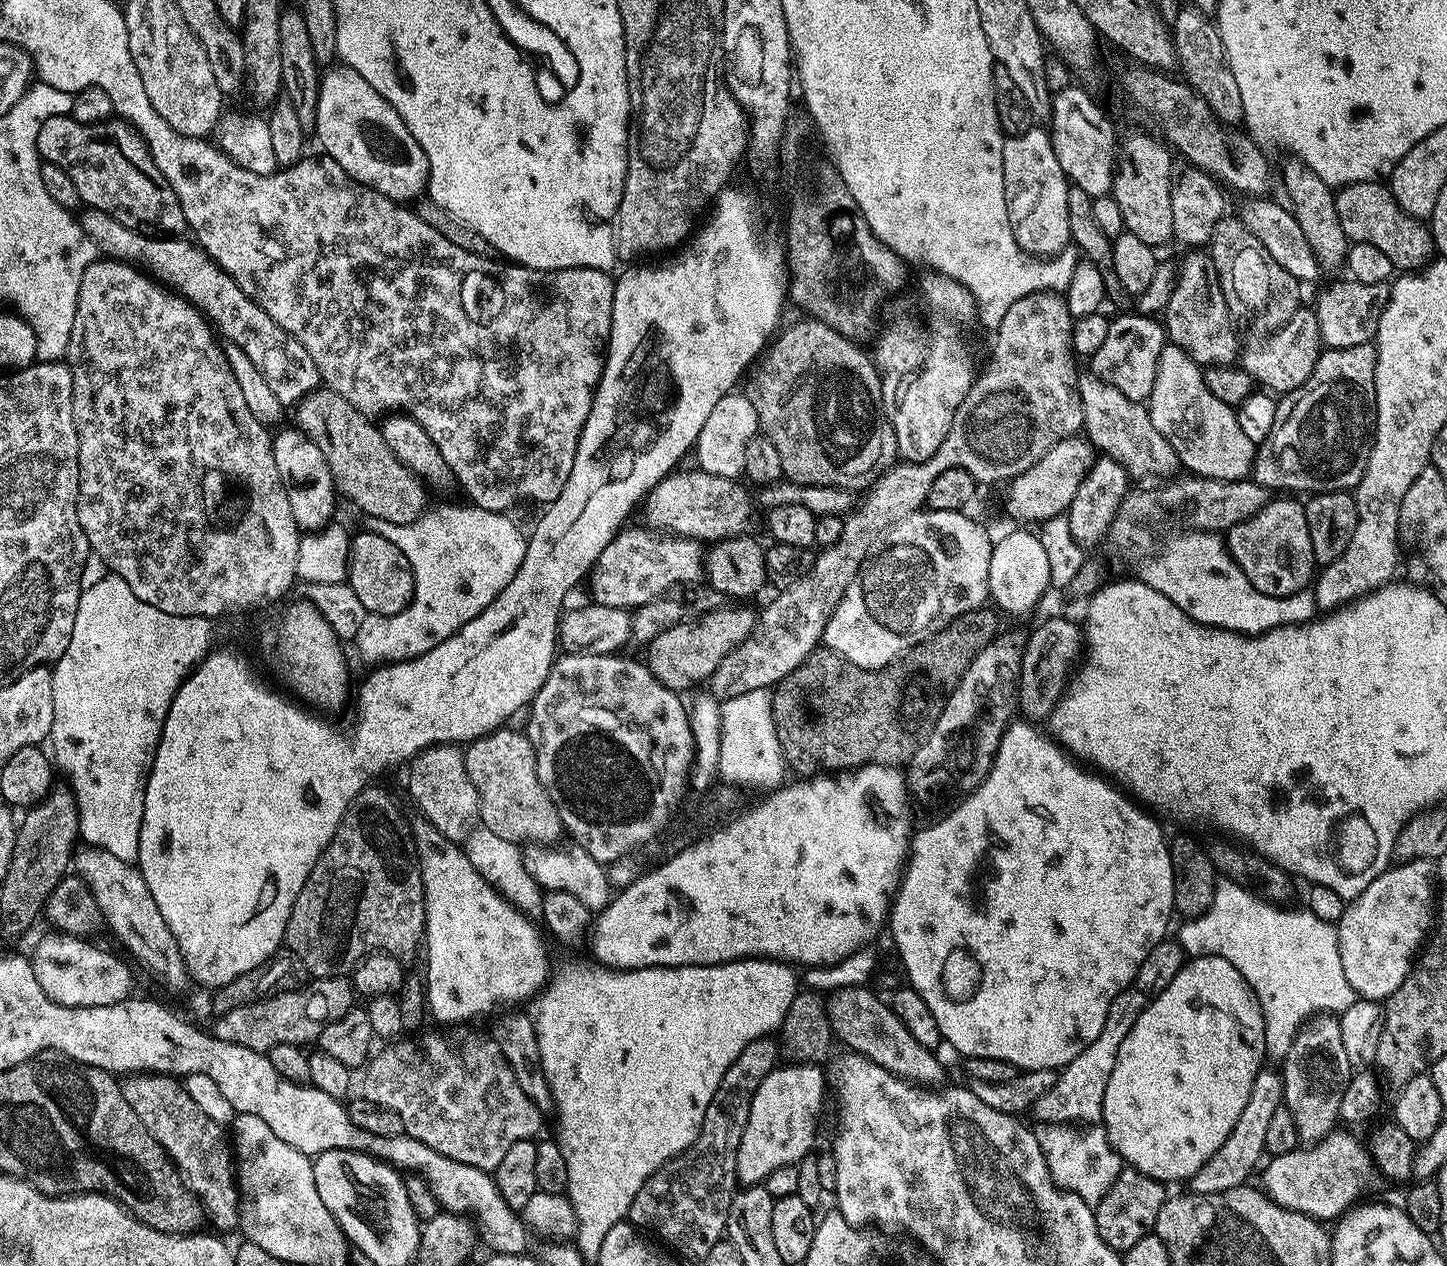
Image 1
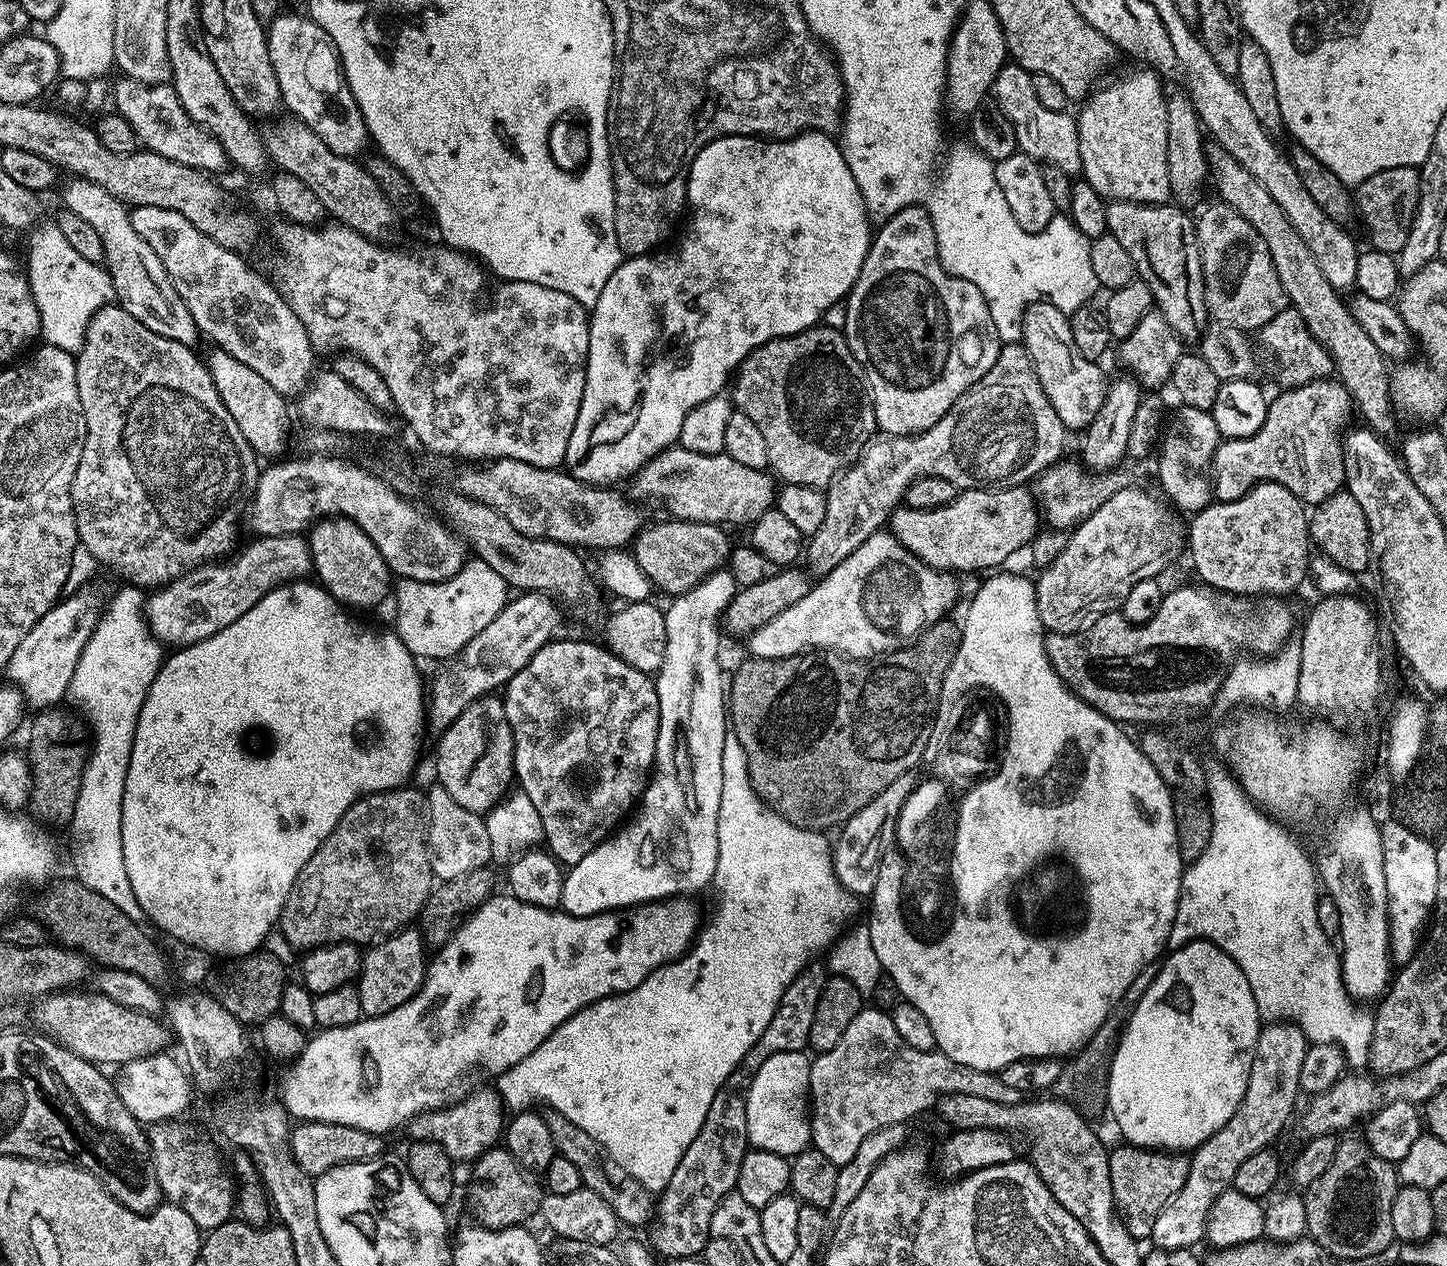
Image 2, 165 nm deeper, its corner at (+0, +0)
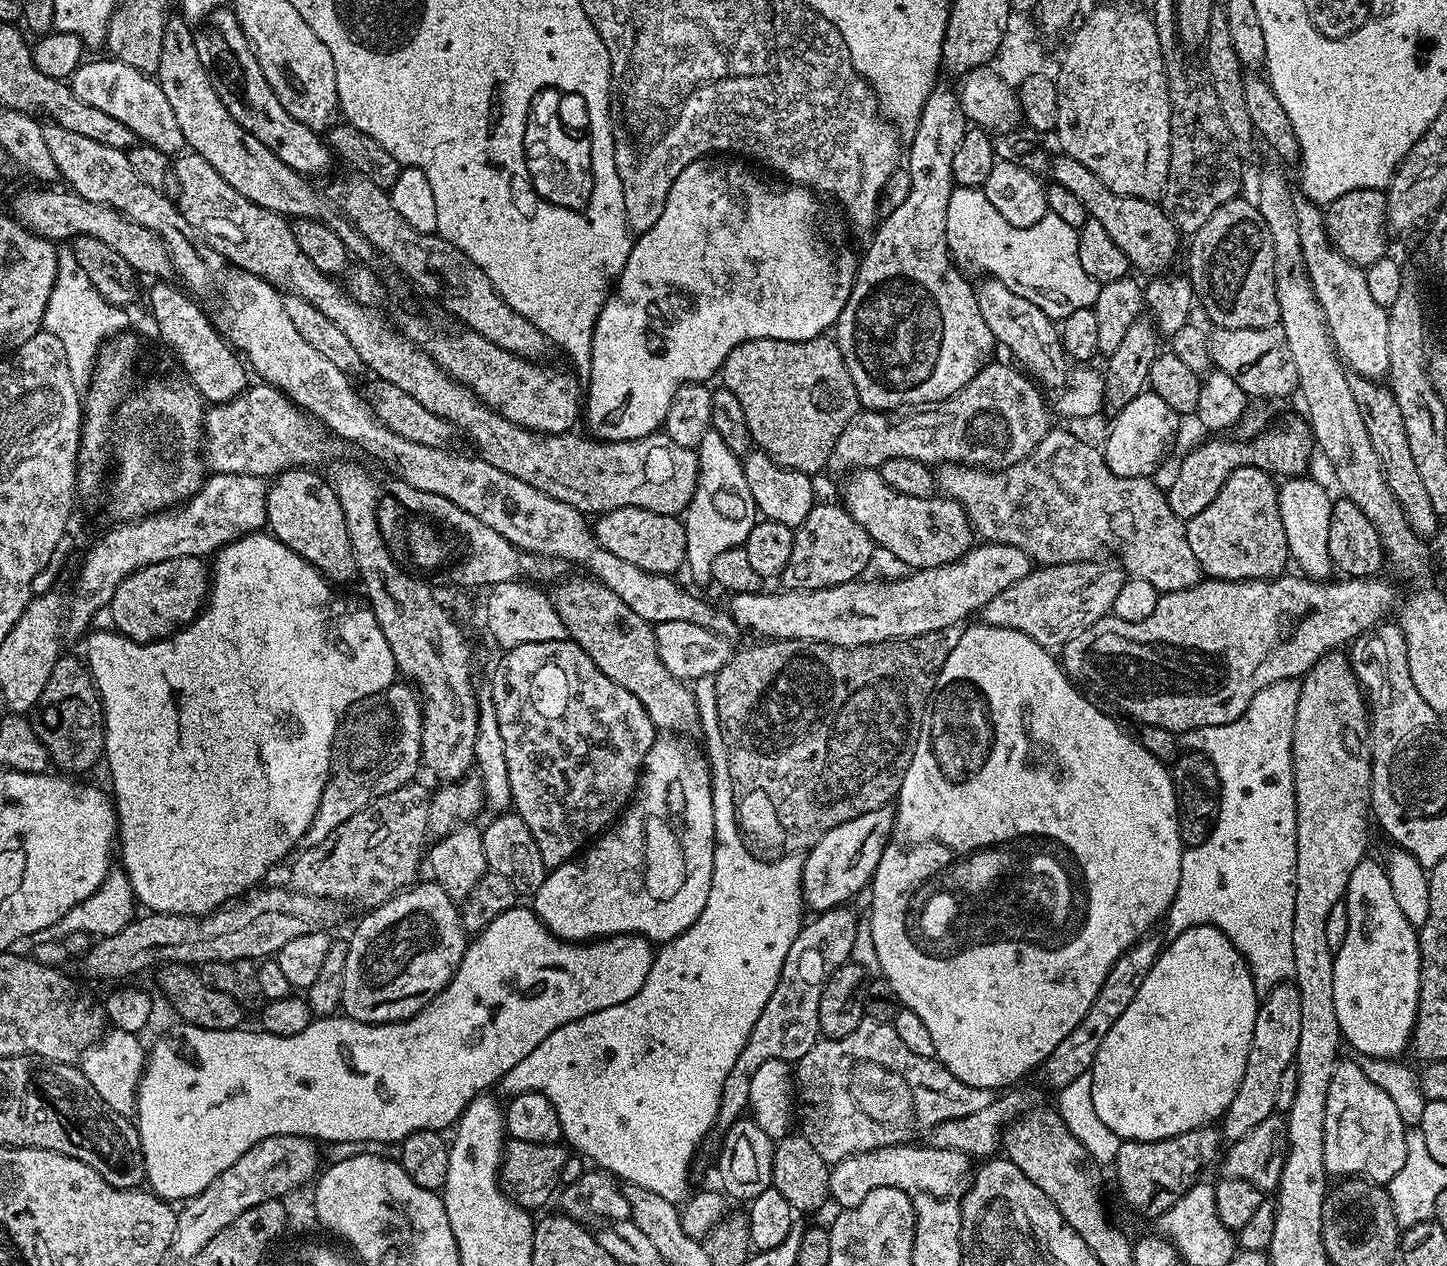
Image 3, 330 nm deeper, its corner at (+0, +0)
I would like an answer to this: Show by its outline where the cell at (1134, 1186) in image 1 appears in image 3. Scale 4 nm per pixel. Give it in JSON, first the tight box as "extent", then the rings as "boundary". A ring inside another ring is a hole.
{"extent":[1114,1126,1222,1218],"boundary":[[[1205,1126],[1195,1128],[1186,1134],[1171,1136],[1165,1140],[1125,1140],[1118,1150],[1114,1163],[1116,1169],[1116,1184],[1124,1195],[1124,1200],[1140,1216],[1159,1218],[1166,1210],[1170,1210],[1178,1201],[1190,1191],[1192,1185],[1201,1179],[1200,1171],[1219,1157],[1222,1152],[1222,1132],[1219,1127]]]}

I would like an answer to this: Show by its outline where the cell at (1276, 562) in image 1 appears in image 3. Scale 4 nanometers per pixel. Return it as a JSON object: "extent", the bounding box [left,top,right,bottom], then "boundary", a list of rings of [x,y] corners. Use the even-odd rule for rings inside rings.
{"extent":[1186,468,1290,580],"boundary":[[[1239,468],[1230,474],[1222,490],[1218,490],[1218,498],[1214,498],[1214,502],[1210,502],[1202,514],[1187,521],[1186,538],[1205,577],[1214,580],[1271,580],[1287,569],[1284,567],[1289,567],[1290,557],[1282,515],[1279,514],[1277,489],[1277,481],[1261,468]]]}

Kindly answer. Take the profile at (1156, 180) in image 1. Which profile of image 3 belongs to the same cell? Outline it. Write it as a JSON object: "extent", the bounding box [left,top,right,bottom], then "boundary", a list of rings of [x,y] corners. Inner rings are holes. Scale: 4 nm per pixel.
{"extent":[1054,4,1171,201],"boundary":[[[1104,4],[1096,8],[1080,24],[1080,29],[1072,36],[1068,49],[1064,52],[1064,61],[1060,64],[1060,73],[1055,73],[1054,79],[1057,86],[1058,114],[1054,136],[1060,139],[1059,151],[1065,156],[1074,158],[1086,166],[1086,170],[1094,170],[1094,174],[1114,194],[1122,194],[1130,198],[1142,198],[1155,201],[1164,189],[1167,180],[1168,163],[1170,162],[1170,122],[1171,98],[1168,93],[1168,76],[1164,67],[1162,46],[1158,42],[1155,32],[1155,22],[1147,11],[1139,12],[1136,8],[1119,8],[1116,4]]]}

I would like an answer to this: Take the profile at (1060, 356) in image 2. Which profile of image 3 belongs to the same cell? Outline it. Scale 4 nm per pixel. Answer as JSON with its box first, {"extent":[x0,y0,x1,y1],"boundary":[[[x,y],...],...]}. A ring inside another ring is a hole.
{"extent":[975,278,1070,385],"boundary":[[[984,278],[981,284],[975,285],[975,290],[978,310],[982,310],[982,318],[986,318],[986,326],[990,326],[990,334],[994,334],[997,345],[1004,347],[1005,344],[1021,360],[1021,365],[1028,366],[1027,371],[1041,385],[1059,385],[1069,375],[1070,364],[1064,355],[1060,333],[1052,317],[1034,306],[1034,302],[1022,298],[1022,294],[1013,294],[1000,280]]]}

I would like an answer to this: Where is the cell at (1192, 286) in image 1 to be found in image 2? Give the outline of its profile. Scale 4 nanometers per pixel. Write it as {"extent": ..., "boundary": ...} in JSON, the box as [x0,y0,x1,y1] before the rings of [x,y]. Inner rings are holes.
{"extent":[1106,200,1210,342],"boundary":[[[1113,200],[1108,204],[1106,222],[1110,235],[1118,238],[1126,250],[1134,254],[1144,252],[1142,272],[1162,318],[1170,322],[1181,341],[1196,342],[1209,331],[1210,313],[1204,289],[1204,258],[1200,255],[1193,217],[1188,216],[1191,215],[1184,208],[1172,202],[1135,204],[1129,200]]]}

